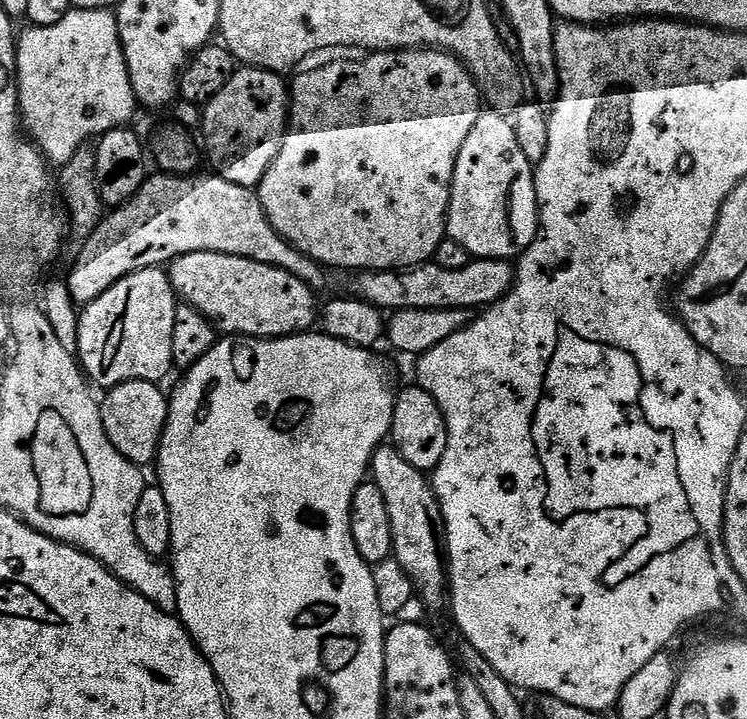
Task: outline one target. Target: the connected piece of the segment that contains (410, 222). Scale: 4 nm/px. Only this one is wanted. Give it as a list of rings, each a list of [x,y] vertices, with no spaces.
[[[409,48],[395,52],[373,52],[365,57],[365,60],[336,60],[333,64],[312,68],[302,73],[296,81],[291,81],[288,132],[284,136],[282,150],[278,150],[278,158],[274,158],[270,170],[266,170],[258,186],[258,195],[262,210],[266,210],[266,218],[276,233],[321,266],[366,272],[414,268],[429,263],[435,257],[438,246],[446,239],[448,203],[458,154],[462,150],[462,142],[466,142],[470,130],[474,130],[474,122],[478,122],[482,97],[464,61],[457,60],[451,52],[434,48]]]

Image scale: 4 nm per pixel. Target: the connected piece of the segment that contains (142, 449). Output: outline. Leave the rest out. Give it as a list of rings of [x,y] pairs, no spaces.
[[[131,380],[107,389],[103,393],[100,413],[106,438],[132,464],[137,466],[155,465],[156,455],[160,449],[160,439],[168,421],[169,397],[163,392],[159,383],[151,380]]]

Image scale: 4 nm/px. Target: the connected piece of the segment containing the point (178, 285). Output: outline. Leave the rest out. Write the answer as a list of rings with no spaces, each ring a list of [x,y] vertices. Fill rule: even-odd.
[[[195,252],[173,260],[170,275],[177,297],[194,306],[224,336],[279,338],[299,336],[317,327],[317,293],[302,278],[278,266],[241,256]]]

